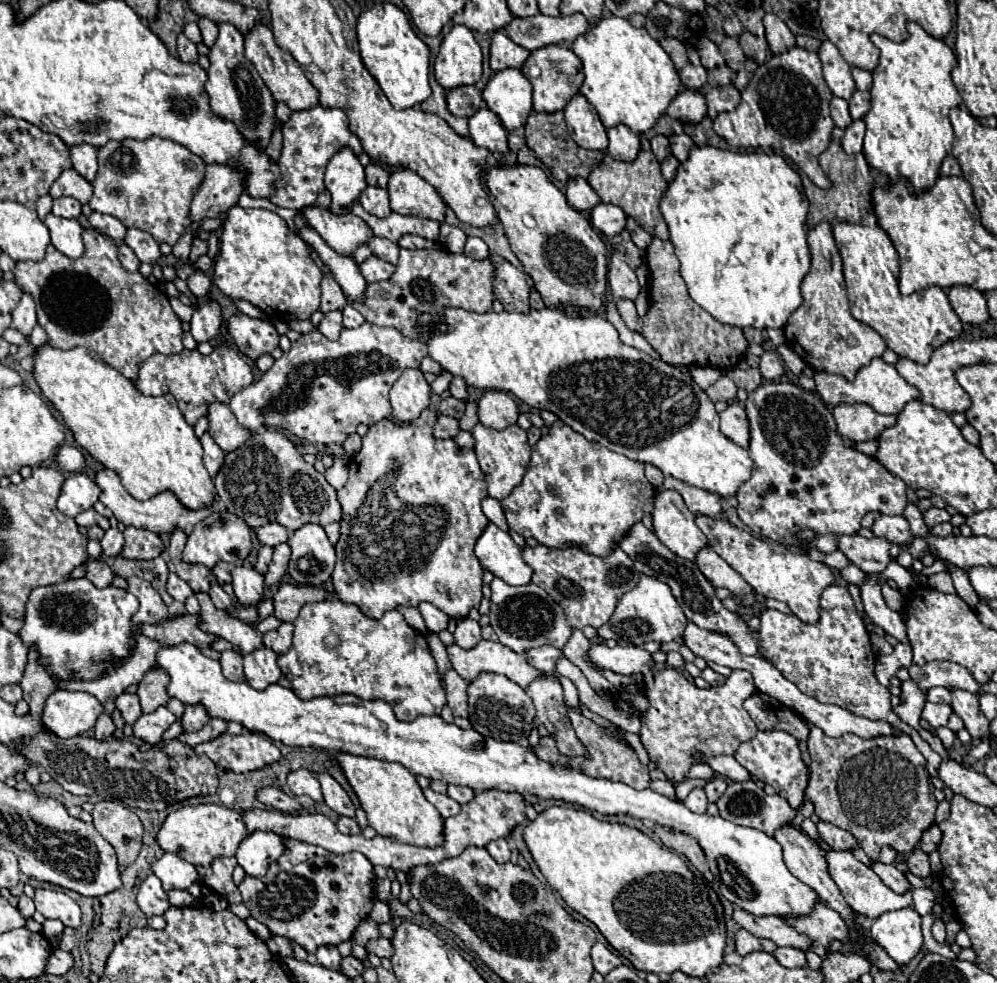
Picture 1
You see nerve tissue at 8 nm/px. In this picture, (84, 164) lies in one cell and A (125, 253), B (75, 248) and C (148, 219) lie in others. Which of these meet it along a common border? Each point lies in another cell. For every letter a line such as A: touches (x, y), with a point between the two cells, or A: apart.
A: apart
B: apart
C: touches (97, 166)

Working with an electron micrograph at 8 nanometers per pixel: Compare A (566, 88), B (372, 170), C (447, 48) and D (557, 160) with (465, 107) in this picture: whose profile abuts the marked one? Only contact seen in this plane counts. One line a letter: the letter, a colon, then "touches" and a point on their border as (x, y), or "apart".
A: apart
B: apart
C: touches (460, 86)
D: apart

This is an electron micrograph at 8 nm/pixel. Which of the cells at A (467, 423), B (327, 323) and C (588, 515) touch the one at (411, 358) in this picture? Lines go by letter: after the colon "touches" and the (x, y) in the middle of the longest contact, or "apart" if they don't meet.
A: apart
B: touches (329, 338)
C: apart

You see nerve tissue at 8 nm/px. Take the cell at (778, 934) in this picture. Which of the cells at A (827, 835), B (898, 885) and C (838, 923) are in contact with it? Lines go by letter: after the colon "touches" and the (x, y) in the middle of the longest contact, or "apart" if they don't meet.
A: apart
B: apart
C: touches (797, 931)

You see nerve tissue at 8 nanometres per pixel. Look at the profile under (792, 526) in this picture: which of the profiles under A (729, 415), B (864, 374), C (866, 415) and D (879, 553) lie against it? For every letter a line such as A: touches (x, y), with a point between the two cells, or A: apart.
A: touches (749, 425)
B: touches (823, 400)
C: touches (835, 424)
D: touches (842, 534)

